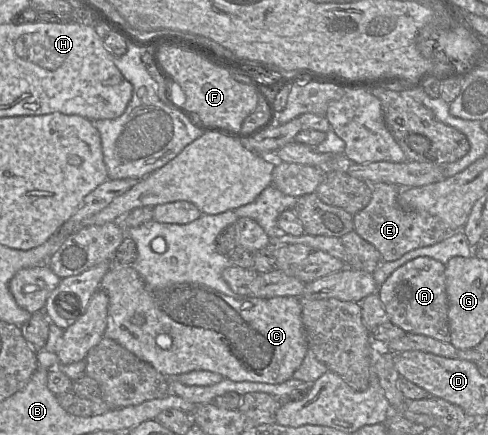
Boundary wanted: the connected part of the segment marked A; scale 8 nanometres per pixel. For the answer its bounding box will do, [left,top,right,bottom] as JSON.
[378,257,450,343]

